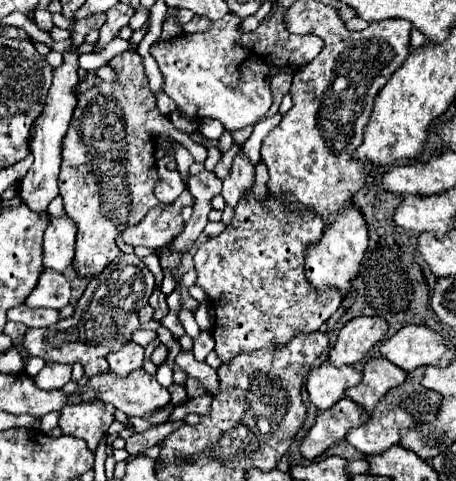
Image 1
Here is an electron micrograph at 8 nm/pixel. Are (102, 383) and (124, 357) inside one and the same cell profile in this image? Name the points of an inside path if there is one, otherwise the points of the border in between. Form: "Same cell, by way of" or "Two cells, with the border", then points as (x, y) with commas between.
Two cells, with the border (110, 371), (115, 372), (115, 374), (118, 374), (119, 376), (125, 377), (128, 376), (131, 372), (137, 371), (139, 370), (139, 368), (143, 367)

